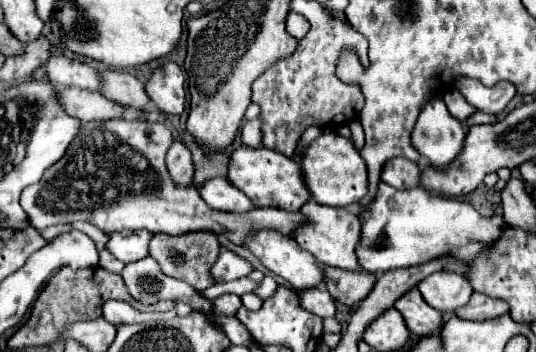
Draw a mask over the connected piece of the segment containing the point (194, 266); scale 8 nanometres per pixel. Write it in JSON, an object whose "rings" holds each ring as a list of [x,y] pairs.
{"rings":[[[157,233],[149,241],[149,257],[153,257],[165,275],[181,279],[189,283],[193,289],[205,289],[213,285],[213,279],[209,277],[211,265],[219,257],[219,241],[213,233],[189,233],[189,235],[167,235],[167,233]]]}

